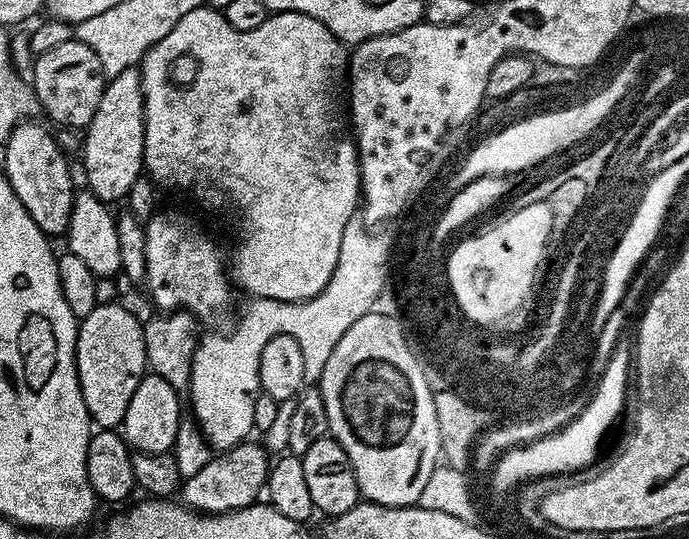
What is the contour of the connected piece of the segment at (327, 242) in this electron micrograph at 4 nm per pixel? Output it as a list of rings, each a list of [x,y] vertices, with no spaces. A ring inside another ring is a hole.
[[[205,6],[190,10],[190,14],[186,14],[186,18],[182,18],[182,22],[166,34],[166,38],[158,41],[138,65],[144,91],[144,172],[147,179],[160,190],[173,188],[176,192],[189,192],[194,199],[201,200],[216,212],[228,208],[229,218],[236,223],[236,245],[232,248],[232,260],[230,256],[230,276],[235,287],[249,292],[249,297],[286,302],[313,300],[334,274],[342,234],[357,215],[362,200],[360,153],[356,151],[356,141],[350,135],[345,109],[344,112],[340,109],[340,88],[346,80],[349,59],[349,49],[334,34],[330,34],[318,18],[277,12],[269,15],[262,26],[243,32],[234,30],[234,26],[226,22],[223,11]]]

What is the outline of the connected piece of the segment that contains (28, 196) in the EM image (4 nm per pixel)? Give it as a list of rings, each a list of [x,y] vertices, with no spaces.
[[[21,122],[10,134],[3,145],[4,168],[2,175],[10,182],[14,194],[18,194],[18,202],[26,206],[26,214],[34,218],[37,226],[49,238],[63,237],[68,231],[72,203],[76,197],[72,188],[72,172],[68,169],[68,160],[56,140],[40,124]]]

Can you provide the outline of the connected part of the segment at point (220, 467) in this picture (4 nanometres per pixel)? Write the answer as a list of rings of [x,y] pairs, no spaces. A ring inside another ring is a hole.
[[[241,442],[234,448],[219,453],[217,458],[210,458],[198,474],[187,477],[181,485],[180,498],[185,507],[201,514],[233,512],[257,503],[261,499],[268,483],[270,455],[260,444]]]

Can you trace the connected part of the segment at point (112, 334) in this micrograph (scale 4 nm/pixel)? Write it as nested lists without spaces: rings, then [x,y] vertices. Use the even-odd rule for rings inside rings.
[[[97,303],[95,310],[79,321],[76,334],[76,373],[80,379],[80,389],[82,398],[86,402],[89,420],[97,429],[116,430],[123,425],[126,406],[130,406],[130,398],[134,398],[134,390],[138,390],[138,382],[146,375],[148,359],[141,317],[136,317],[130,309],[123,308],[120,304],[104,303]]]

